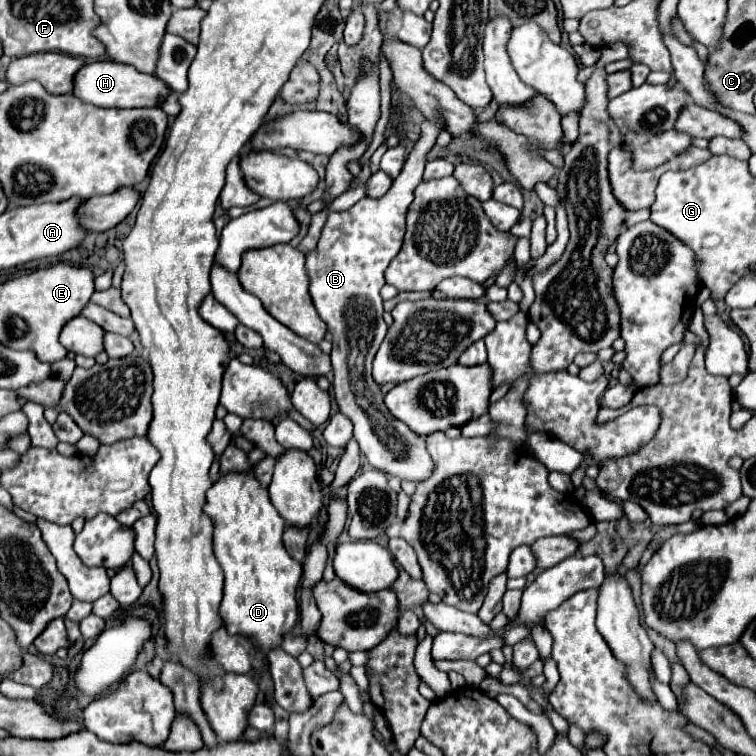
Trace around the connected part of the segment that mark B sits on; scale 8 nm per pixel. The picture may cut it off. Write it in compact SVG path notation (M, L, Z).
M424 121L422 123L422 135L420 141L414 145L414 151L408 155L406 165L402 169L402 173L394 179L394 185L390 187L390 191L378 199L370 199L364 197L360 199L354 207L340 211L340 213L330 213L326 219L326 225L322 227L322 235L320 241L316 245L316 249L306 253L306 271L310 277L310 295L314 301L314 307L318 309L320 317L326 321L328 331L334 335L332 341L332 367L334 367L334 393L336 393L336 401L340 411L354 423L354 439L360 445L360 451L364 453L364 457L368 459L368 463L390 475L390 477L398 477L400 481L412 481L412 483L420 483L424 479L428 479L434 471L434 461L428 455L426 449L426 441L424 437L412 433L402 421L396 421L386 405L384 405L384 395L380 393L378 383L372 377L372 361L374 355L380 347L380 343L386 337L386 323L382 319L382 297L380 297L380 289L386 283L384 281L384 271L390 265L390 261L398 255L400 247L402 247L402 239L404 239L404 221L406 221L406 209L414 199L414 187L420 183L422 173L424 173L424 165L426 165L426 153L434 147L436 143L436 135L442 131L444 127L436 121Z

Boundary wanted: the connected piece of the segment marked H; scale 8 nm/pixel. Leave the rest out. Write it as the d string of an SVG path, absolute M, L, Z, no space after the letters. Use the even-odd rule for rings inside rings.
M94 61L86 63L74 75L74 95L84 103L98 105L98 107L152 107L160 103L160 97L168 93L168 85L158 77L144 75L130 65L116 63L116 61Z

